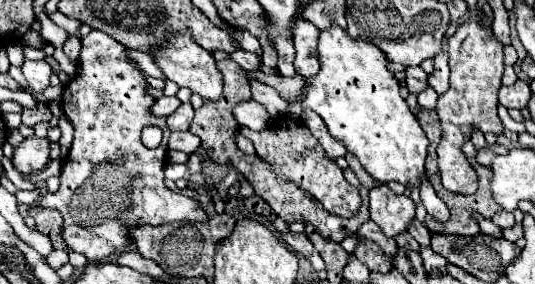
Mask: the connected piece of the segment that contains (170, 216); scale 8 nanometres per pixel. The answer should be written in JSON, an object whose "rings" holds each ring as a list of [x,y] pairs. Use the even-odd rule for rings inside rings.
{"rings":[[[91,30],[87,36],[81,38],[79,68],[65,84],[61,98],[61,110],[75,128],[73,148],[63,160],[59,190],[55,194],[45,194],[39,200],[39,206],[61,212],[63,238],[67,246],[73,252],[83,254],[91,264],[101,264],[109,260],[113,254],[125,252],[125,248],[131,246],[129,232],[135,226],[159,226],[167,222],[207,222],[207,212],[197,200],[177,194],[163,184],[169,128],[163,116],[155,116],[151,112],[155,98],[147,92],[147,86],[149,84],[145,80],[143,70],[133,58],[129,58],[127,48],[123,44],[119,44],[111,36],[105,36],[105,32],[97,30]],[[145,126],[159,126],[163,130],[163,142],[153,150],[143,146],[141,142],[141,130]]]}

